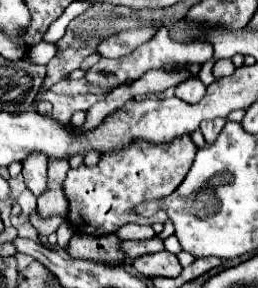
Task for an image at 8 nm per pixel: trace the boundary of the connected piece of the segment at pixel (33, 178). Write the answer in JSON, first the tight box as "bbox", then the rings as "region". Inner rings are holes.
{"bbox":[23,154,47,198],"region":[[[31,154],[31,158],[23,162],[23,178],[27,188],[39,198],[47,190],[47,158],[43,158],[43,154]]]}

